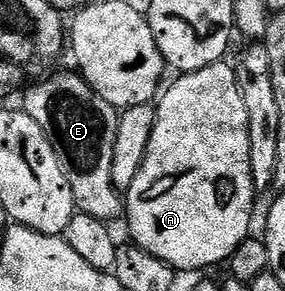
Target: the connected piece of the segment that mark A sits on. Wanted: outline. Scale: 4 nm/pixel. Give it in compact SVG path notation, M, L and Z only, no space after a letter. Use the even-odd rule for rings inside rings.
M222 60L211 64L207 68L199 68L199 72L182 74L174 77L174 82L164 87L155 109L155 128L151 128L151 140L147 144L147 156L143 156L143 164L130 184L123 198L123 218L129 221L129 234L132 245L151 252L151 256L159 256L167 265L178 272L184 270L205 270L208 266L217 266L228 263L230 256L243 244L245 238L250 237L249 225L253 222L253 194L255 187L251 176L251 136L247 124L247 108L243 99L239 97L239 84L235 84L235 72L228 61Z

